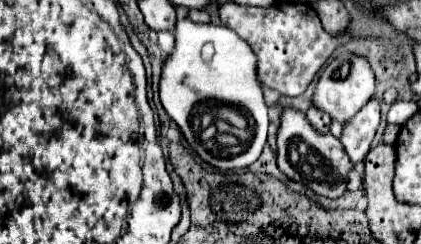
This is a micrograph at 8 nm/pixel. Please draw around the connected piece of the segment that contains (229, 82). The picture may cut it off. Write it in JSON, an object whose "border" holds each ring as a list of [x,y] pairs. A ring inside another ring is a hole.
{"border":[[[183,19],[183,21],[177,21],[175,31],[177,31],[175,49],[173,49],[171,57],[165,61],[161,81],[159,81],[159,97],[161,97],[163,109],[179,125],[187,143],[205,163],[217,167],[219,171],[239,171],[239,169],[249,167],[251,163],[255,163],[259,159],[259,155],[265,147],[267,123],[269,123],[261,83],[257,81],[257,73],[255,73],[253,51],[233,29],[227,29],[223,25],[213,25],[213,23],[201,25],[201,23],[193,23],[189,19]],[[207,45],[209,45],[209,53],[205,53]],[[203,101],[231,103],[235,107],[245,109],[245,113],[253,119],[251,139],[247,141],[245,151],[241,151],[235,157],[221,159],[221,157],[211,155],[201,145],[197,135],[193,133],[193,127],[191,127],[191,111],[195,109],[195,105],[199,105]],[[188,135],[191,138],[188,138]]]}

